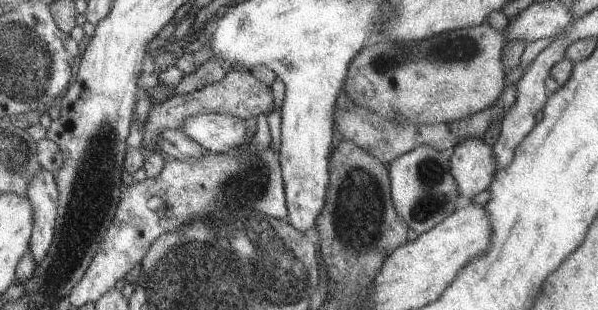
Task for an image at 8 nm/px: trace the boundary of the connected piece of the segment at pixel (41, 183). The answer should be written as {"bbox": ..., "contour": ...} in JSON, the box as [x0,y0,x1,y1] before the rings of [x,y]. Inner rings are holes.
{"bbox":[26,170,58,264],"contour":[[[41,170],[29,180],[26,192],[33,207],[32,235],[28,249],[36,264],[49,252],[58,213],[58,186],[53,173]]]}

